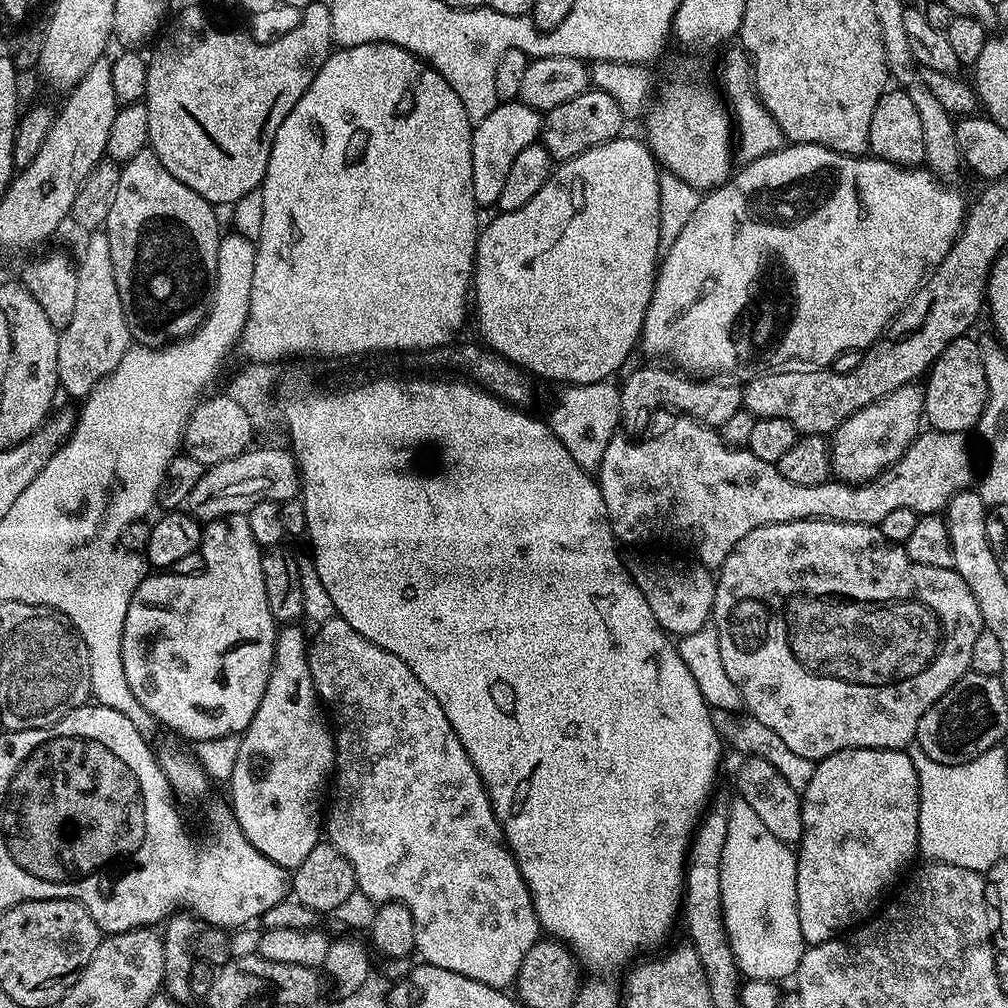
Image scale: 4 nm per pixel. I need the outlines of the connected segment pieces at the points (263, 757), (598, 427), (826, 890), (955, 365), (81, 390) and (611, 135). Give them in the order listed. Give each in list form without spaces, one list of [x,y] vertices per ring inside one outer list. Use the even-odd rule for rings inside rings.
[[[284,626],[277,631],[276,649],[270,678],[266,682],[266,694],[262,694],[262,702],[258,702],[254,718],[240,736],[238,763],[234,766],[234,774],[230,781],[232,787],[230,807],[242,834],[246,834],[249,842],[266,858],[270,858],[270,862],[286,870],[295,870],[298,866],[302,866],[306,854],[310,854],[310,850],[314,850],[314,846],[321,843],[322,805],[326,800],[324,779],[327,776],[329,779],[333,775],[336,763],[334,732],[322,711],[314,678],[310,674],[309,643],[309,637],[307,635],[304,637],[300,626]]]
[[[612,382],[599,384],[569,384],[559,389],[556,405],[552,413],[546,416],[552,433],[570,450],[570,458],[578,462],[578,466],[589,470],[599,469],[602,454],[606,454],[606,446],[610,446],[610,438],[617,435],[620,422],[620,390]]]
[[[847,748],[841,752],[835,752],[826,757],[826,759],[819,761],[812,769],[812,777],[810,778],[810,786],[806,786],[806,790],[802,793],[802,799],[800,802],[802,806],[802,826],[804,827],[804,833],[801,834],[798,841],[798,855],[796,858],[796,901],[798,902],[798,922],[800,923],[800,929],[802,930],[802,938],[805,945],[811,946],[813,944],[821,944],[827,940],[837,939],[841,934],[847,933],[849,930],[855,929],[861,922],[869,919],[872,907],[876,904],[876,899],[891,886],[896,880],[896,875],[907,866],[912,860],[912,855],[917,855],[920,839],[918,838],[918,814],[920,813],[920,783],[918,782],[918,774],[914,770],[914,762],[910,762],[907,751],[897,750],[895,748]]]
[[[971,335],[959,336],[938,358],[926,373],[923,381],[924,420],[933,432],[971,433],[979,425],[988,401],[986,370],[982,366],[980,345]]]
[[[97,230],[87,239],[76,269],[78,299],[74,301],[74,318],[70,318],[70,326],[60,332],[58,342],[60,387],[72,398],[87,397],[101,380],[112,373],[118,362],[122,362],[126,350],[134,344],[122,310],[122,298],[118,298],[118,282],[114,282],[114,262],[110,262],[108,235]]]
[[[589,90],[543,113],[539,143],[551,154],[553,161],[563,162],[608,140],[617,139],[623,124],[626,124],[626,117],[622,110],[618,110],[618,102],[614,102],[610,94]]]

